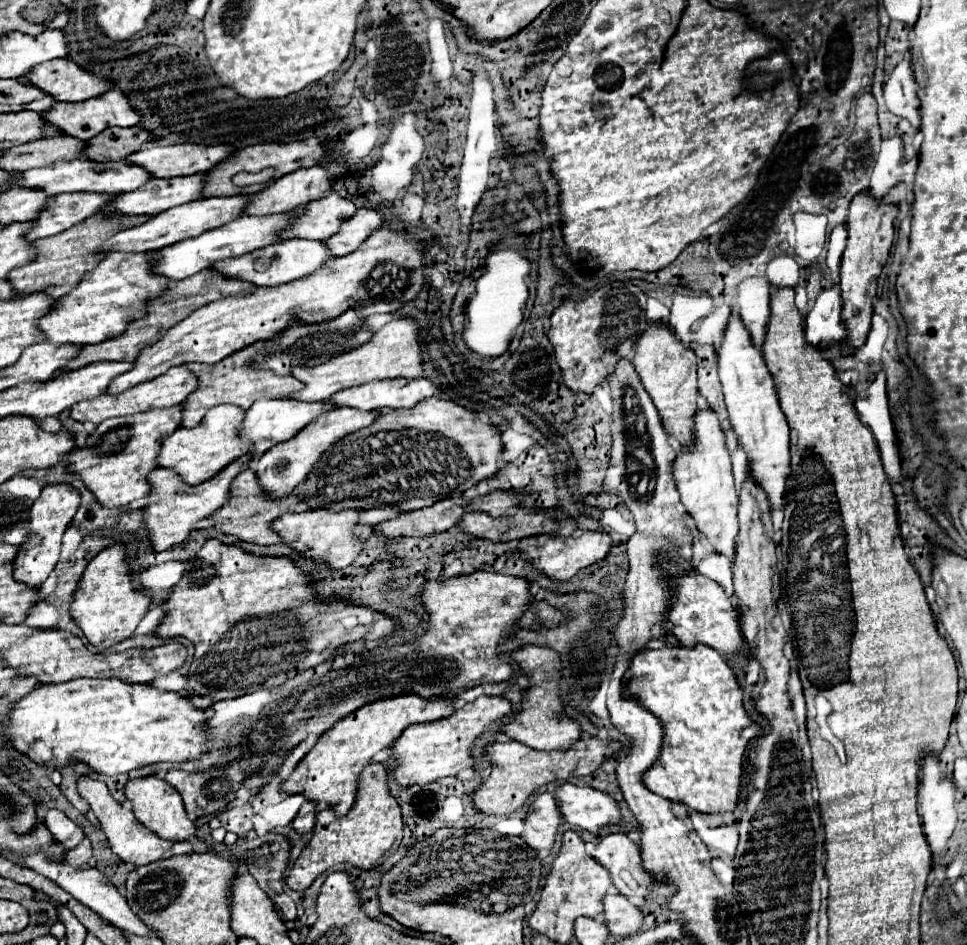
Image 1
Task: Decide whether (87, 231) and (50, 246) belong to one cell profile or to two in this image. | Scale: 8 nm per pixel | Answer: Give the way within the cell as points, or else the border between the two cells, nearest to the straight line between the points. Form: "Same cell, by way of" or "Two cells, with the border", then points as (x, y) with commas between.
Same cell, by way of (62, 239)

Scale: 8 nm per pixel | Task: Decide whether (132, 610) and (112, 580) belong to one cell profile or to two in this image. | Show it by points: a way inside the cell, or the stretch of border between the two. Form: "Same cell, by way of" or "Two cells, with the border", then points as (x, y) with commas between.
Same cell, by way of (130, 606), (112, 587)

